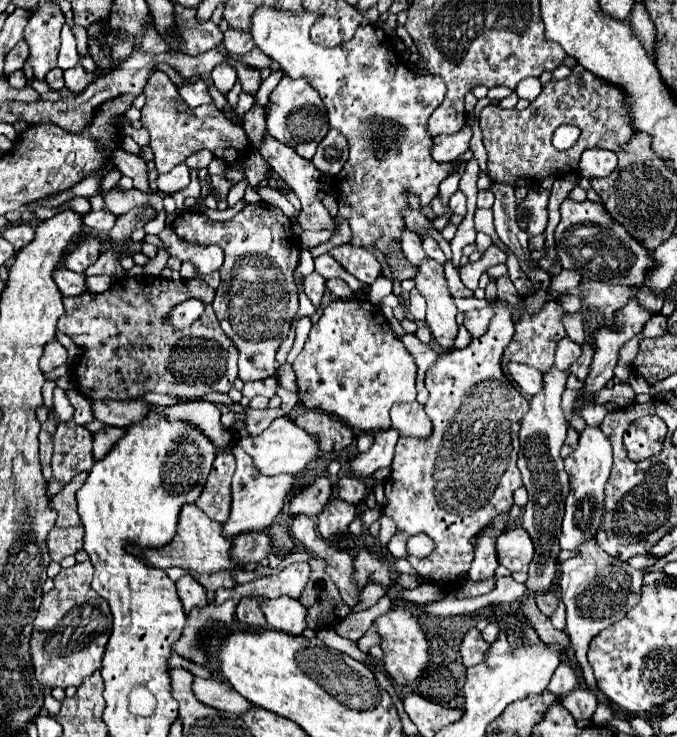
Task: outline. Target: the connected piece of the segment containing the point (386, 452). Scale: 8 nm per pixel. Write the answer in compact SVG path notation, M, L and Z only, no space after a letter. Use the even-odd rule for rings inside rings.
M388 428L388 430L378 430L374 434L374 444L370 446L370 450L366 452L360 452L352 464L350 464L350 470L354 476L366 480L376 480L376 470L380 468L388 468L392 464L392 458L394 458L394 446L398 442L400 434L398 430L394 428Z

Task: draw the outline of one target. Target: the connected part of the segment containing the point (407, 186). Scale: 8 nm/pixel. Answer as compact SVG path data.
M270 6L258 8L252 16L250 36L256 48L278 62L290 78L306 78L310 82L328 110L328 120L332 122L330 126L338 128L348 138L350 158L342 172L336 176L334 188L338 192L340 216L344 216L352 228L352 244L362 248L376 248L382 254L402 254L400 230L404 228L404 220L400 210L406 208L408 196L416 194L420 204L430 204L430 200L438 194L440 182L452 170L452 164L434 164L434 160L430 160L432 138L426 136L426 120L442 104L446 96L446 84L438 76L414 76L414 72L402 64L400 56L390 52L390 40L382 28L360 26L352 40L336 48L314 44L308 30L316 18L318 14L314 12L284 12Z

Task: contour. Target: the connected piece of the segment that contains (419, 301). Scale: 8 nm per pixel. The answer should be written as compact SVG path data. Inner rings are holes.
M416 288L410 292L410 306L408 306L408 310L412 312L412 316L414 316L414 320L416 320L416 322L424 322L426 302L424 302L422 294L420 294Z

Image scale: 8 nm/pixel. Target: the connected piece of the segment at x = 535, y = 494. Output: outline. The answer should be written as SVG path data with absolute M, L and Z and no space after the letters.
M552 366L548 372L542 374L544 378L544 388L534 394L530 400L530 410L522 418L522 428L520 428L520 452L518 452L518 468L524 478L524 486L528 490L528 504L524 508L524 518L522 518L522 528L530 534L534 542L534 560L530 562L530 572L526 580L526 588L530 594L538 594L542 590L548 590L556 568L558 568L558 528L562 526L562 512L564 512L564 500L570 492L570 482L568 474L564 472L562 458L560 458L560 448L566 440L566 420L560 408L560 396L566 390L566 380L570 376L570 370L558 370Z

